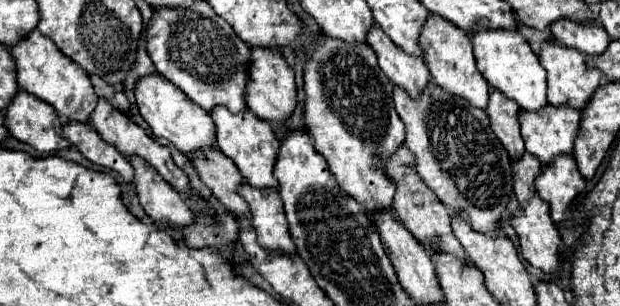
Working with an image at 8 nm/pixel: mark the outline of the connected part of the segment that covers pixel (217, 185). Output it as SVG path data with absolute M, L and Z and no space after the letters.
M206 149L190 155L192 165L196 167L202 183L212 189L214 197L226 205L228 211L236 213L236 217L248 217L248 203L238 195L238 187L244 177L238 167L218 149Z

